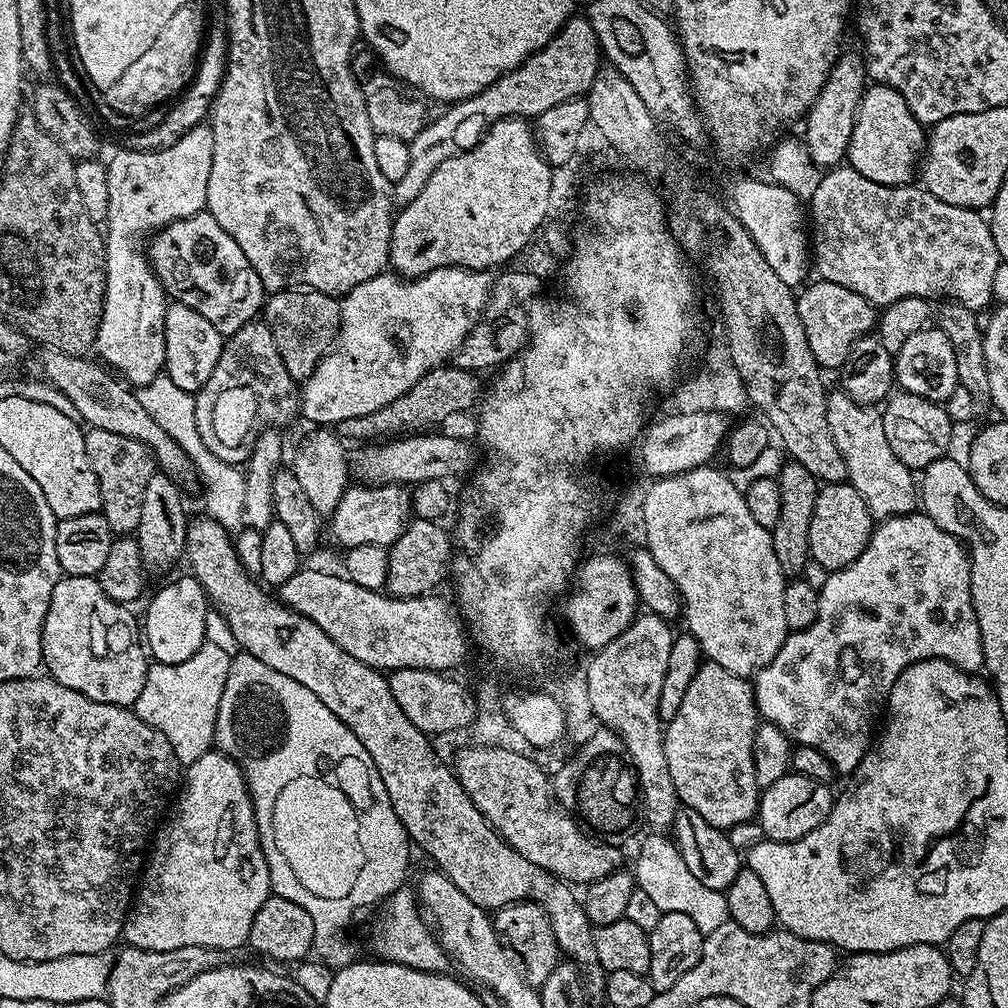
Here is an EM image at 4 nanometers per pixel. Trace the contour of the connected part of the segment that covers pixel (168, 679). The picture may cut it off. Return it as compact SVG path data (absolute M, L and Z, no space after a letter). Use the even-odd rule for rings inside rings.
M205 642L186 662L153 663L149 667L146 686L142 686L142 694L138 694L134 711L142 722L166 734L166 742L170 742L181 765L198 762L202 754L213 751L218 702L222 702L222 686L226 684L232 658L232 654Z

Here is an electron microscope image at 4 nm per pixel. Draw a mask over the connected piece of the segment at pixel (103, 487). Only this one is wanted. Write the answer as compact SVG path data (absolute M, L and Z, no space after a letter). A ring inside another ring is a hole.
M88 428L84 434L86 458L94 470L100 487L100 512L106 518L114 534L135 533L142 522L142 493L146 482L157 472L156 461L145 444L122 434L110 434L110 430Z

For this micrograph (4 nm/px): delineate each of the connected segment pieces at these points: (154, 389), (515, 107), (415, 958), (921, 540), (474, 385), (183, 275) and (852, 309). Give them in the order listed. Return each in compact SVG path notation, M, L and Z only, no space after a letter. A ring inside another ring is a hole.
M159 373L150 383L141 385L136 391L138 402L148 411L150 418L161 426L170 438L174 438L192 460L201 485L204 484L204 504L211 519L216 520L228 531L237 531L243 525L242 510L244 502L245 473L235 465L224 463L209 452L196 428L195 395L179 389L170 381L167 373Z
M574 14L565 20L560 33L542 50L527 56L524 63L514 70L502 74L486 90L474 94L468 100L457 100L440 117L429 119L424 129L408 141L410 170L394 185L394 200L403 206L414 202L422 194L422 186L430 182L430 174L460 152L469 152L487 136L488 128L509 116L535 118L541 116L550 106L583 97L590 90L598 70L602 67L602 53L594 28L584 14Z
M407 887L399 888L393 896L383 901L379 909L381 912L377 914L376 921L372 924L371 955L389 964L405 964L419 972L447 973L450 968L449 955L444 952L436 933L422 915L417 893L408 891Z
M915 510L909 513L907 516L896 516L890 517L888 520L879 521L873 527L872 537L870 538L870 542L866 546L866 550L862 550L862 554L857 560L854 562L850 562L850 566L846 566L845 568L837 568L835 570L829 571L828 577L826 578L826 586L822 586L819 589L819 598L818 598L818 614L817 620L810 626L806 626L805 629L798 629L796 631L789 631L788 637L786 638L786 642L782 642L782 650L778 650L778 654L774 656L774 662L770 662L766 665L762 671L757 672L754 677L754 687L756 690L756 710L757 713L767 723L776 724L778 727L788 735L789 741L795 742L797 745L805 744L806 746L814 746L818 750L822 750L822 754L826 754L826 758L830 758L830 762L837 770L837 773L844 774L844 772L848 772L848 774L855 773L856 767L862 762L862 758L864 757L864 753L869 751L870 745L874 740L874 732L872 736L872 723L876 720L876 715L881 715L882 709L888 703L888 695L890 694L890 690L894 686L894 682L898 678L898 674L902 670L906 670L906 666L910 666L914 662L918 662L919 660L929 660L931 656L937 656L939 660L948 660L954 666L958 666L964 672L970 672L973 674L979 673L981 669L984 668L984 655L982 654L982 634L978 630L978 618L974 614L974 602L972 601L972 595L970 594L970 570L972 569L972 561L966 551L965 545L961 543L957 537L950 535L946 530L942 530L942 526L938 526L932 521L929 516L924 515L923 511Z
M455 366L435 368L425 372L422 378L418 378L418 382L414 382L414 386L410 386L410 390L406 390L406 394L402 394L402 398L394 398L394 402L390 402L390 406L382 406L382 410L374 410L374 414L362 414L362 418L346 418L338 426L339 435L348 442L349 440L368 442L375 438L388 438L395 434L404 434L409 430L424 430L427 429L424 428L427 424L440 424L443 420L448 420L451 416L456 416L459 412L466 411L472 403L475 405L481 399L480 379L481 377L477 373L468 372L464 368Z
M208 211L195 212L185 220L170 222L149 240L152 241L146 244L146 255L152 265L152 273L159 278L165 293L175 303L190 306L190 310L198 310L198 314L202 314L202 318L206 318L206 322L214 325L225 338L233 336L242 325L257 319L266 299L262 282L254 266L250 266L250 258L242 254L242 246L238 246L238 242L234 242L234 238L230 238L230 234L226 234L218 222L214 222Z
M821 278L816 282L817 284L809 283L803 289L805 292L801 291L797 295L798 318L802 318L806 342L810 342L810 350L814 350L814 358L821 369L839 370L844 367L854 342L858 342L858 338L869 335L875 329L878 323L878 308L861 294L856 294L844 286Z

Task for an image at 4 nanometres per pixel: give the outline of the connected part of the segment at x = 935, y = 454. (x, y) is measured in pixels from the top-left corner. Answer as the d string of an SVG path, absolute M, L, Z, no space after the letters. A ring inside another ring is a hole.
M896 390L882 405L882 423L891 449L911 470L923 470L930 462L949 455L954 421L948 417L948 409L943 403Z

